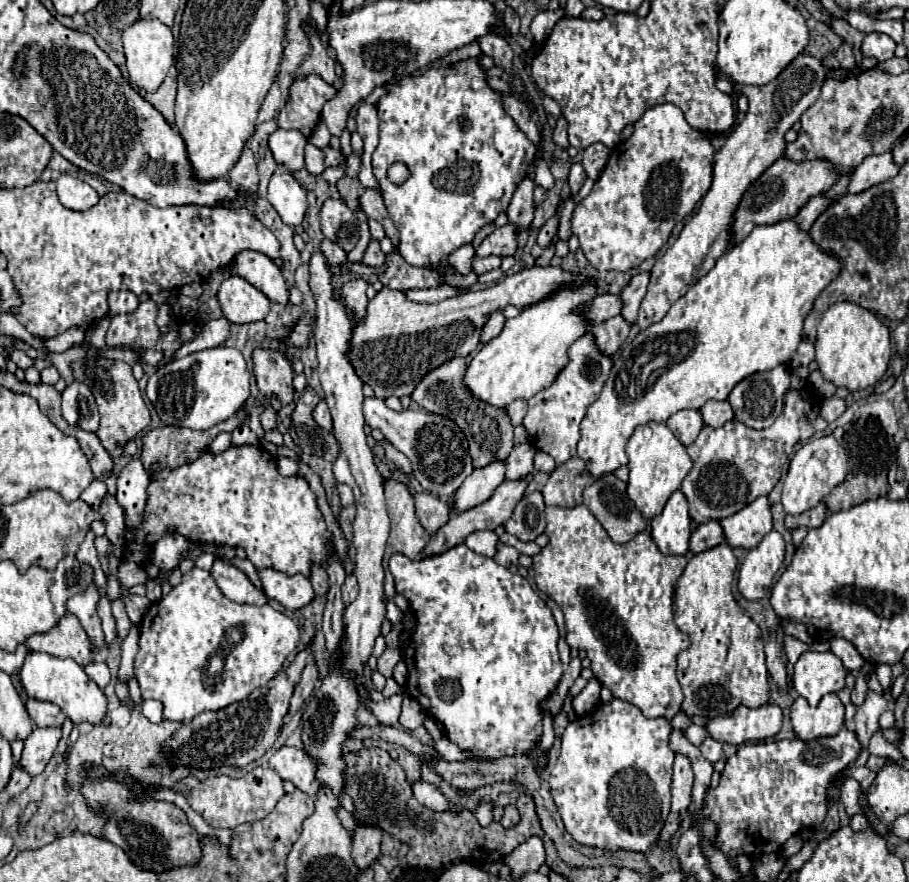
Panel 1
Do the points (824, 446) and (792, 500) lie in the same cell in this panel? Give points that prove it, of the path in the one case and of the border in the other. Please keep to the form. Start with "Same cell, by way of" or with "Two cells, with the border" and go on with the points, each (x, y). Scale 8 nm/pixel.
Same cell, by way of (807, 449), (795, 469)

